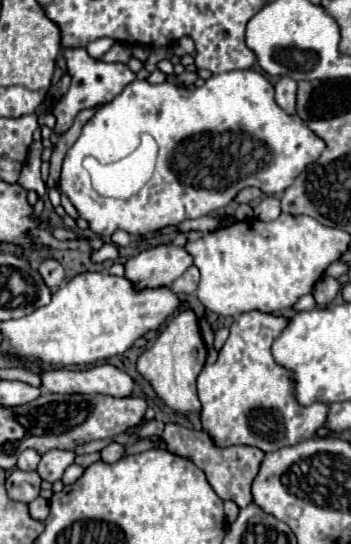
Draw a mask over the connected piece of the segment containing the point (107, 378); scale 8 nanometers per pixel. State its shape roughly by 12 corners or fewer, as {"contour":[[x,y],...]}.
{"contour":[[109,363],[85,371],[51,369],[51,393],[129,397],[135,387]]}

